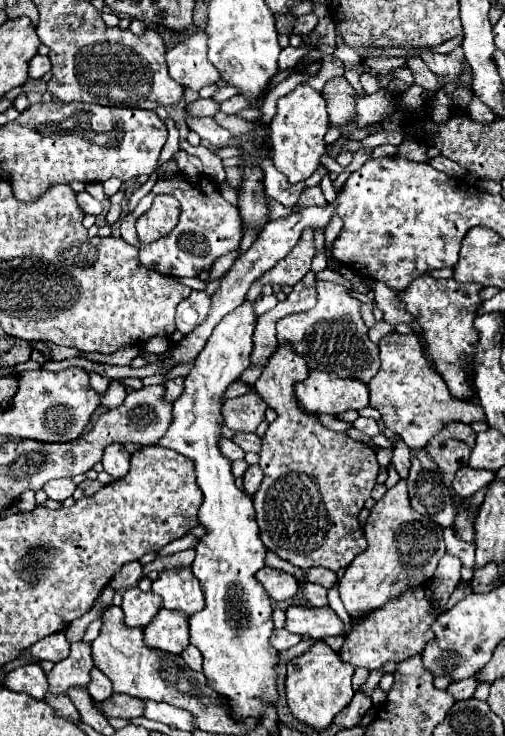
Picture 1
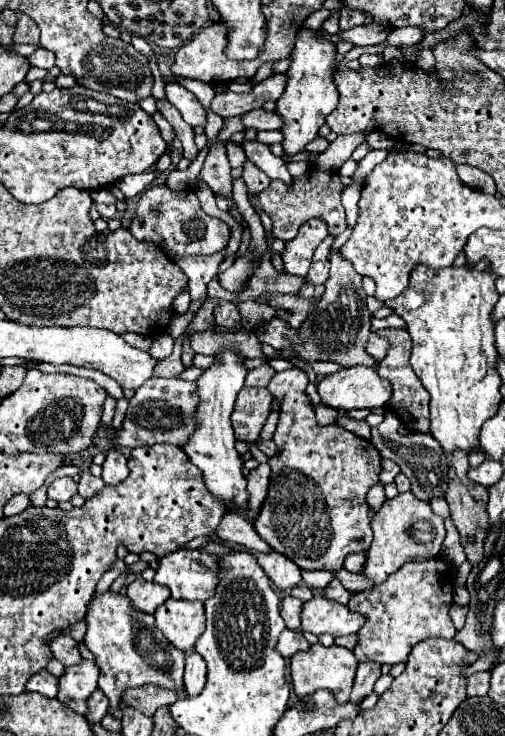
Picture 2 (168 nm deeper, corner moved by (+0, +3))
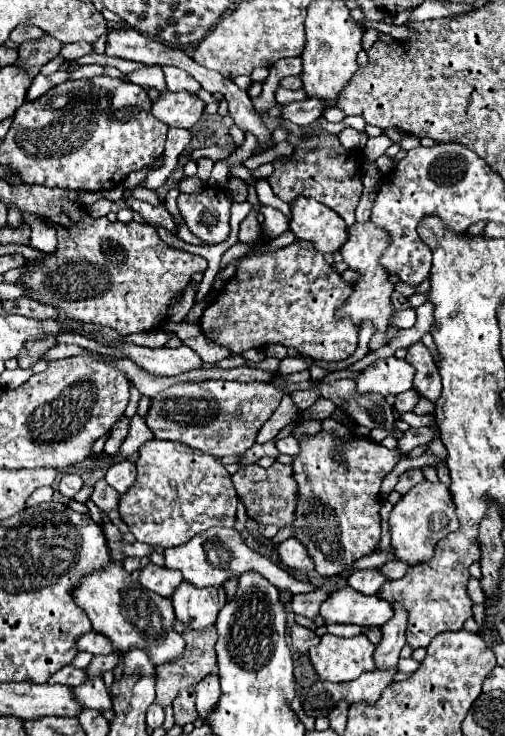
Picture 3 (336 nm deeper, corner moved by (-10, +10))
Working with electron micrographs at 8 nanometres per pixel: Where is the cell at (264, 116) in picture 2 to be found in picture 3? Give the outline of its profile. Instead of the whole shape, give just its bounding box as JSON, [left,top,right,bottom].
[280,98,324,126]

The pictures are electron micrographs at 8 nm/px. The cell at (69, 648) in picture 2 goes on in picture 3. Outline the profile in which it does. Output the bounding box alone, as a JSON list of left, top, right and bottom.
[76,632,114,656]

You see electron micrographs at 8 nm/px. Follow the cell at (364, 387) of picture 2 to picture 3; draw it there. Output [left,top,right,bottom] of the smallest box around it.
[356,356,414,394]

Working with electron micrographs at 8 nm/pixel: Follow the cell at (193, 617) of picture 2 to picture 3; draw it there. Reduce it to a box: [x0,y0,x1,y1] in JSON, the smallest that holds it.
[170,582,226,630]

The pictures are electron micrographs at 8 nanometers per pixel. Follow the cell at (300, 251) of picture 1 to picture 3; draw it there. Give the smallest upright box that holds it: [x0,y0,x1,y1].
[290,198,348,254]

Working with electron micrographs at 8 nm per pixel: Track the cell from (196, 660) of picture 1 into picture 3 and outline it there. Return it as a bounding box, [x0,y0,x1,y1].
[196,674,220,720]

